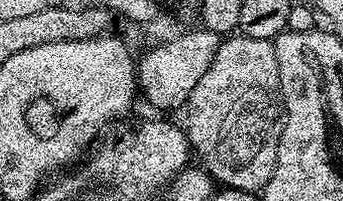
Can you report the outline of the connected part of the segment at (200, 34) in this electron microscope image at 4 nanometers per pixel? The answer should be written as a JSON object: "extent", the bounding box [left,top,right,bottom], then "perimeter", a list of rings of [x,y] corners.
{"extent":[137,28,221,111],"perimeter":[[[202,28],[187,30],[152,50],[147,50],[137,62],[137,90],[140,95],[147,97],[151,106],[156,106],[156,111],[175,110],[186,107],[193,88],[197,88],[197,80],[201,80],[202,74],[213,62],[213,56],[217,54],[217,48],[221,41],[221,35],[217,32],[209,32]]]}

